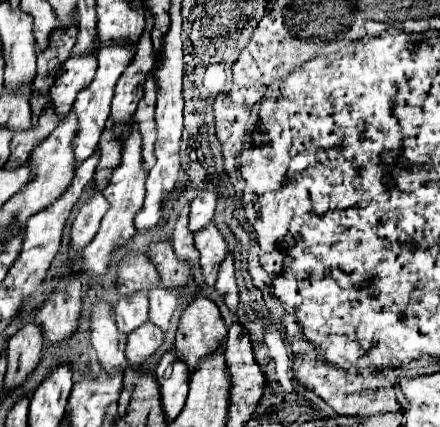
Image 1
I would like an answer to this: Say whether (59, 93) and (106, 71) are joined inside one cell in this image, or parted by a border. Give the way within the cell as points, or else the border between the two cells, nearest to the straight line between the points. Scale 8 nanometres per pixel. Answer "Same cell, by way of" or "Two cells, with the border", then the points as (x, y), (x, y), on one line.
Two cells, with the border (74, 111), (74, 103), (79, 92), (89, 86), (95, 79), (98, 66), (97, 50)

